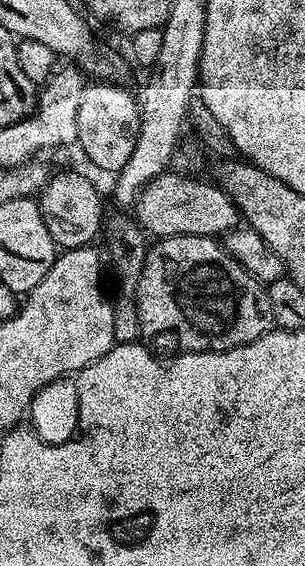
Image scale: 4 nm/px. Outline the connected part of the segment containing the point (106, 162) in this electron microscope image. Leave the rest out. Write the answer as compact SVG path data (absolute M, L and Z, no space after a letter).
M91 83L81 95L81 107L77 107L77 145L103 173L118 175L129 163L133 147L137 147L137 135L141 127L140 102L119 83Z

